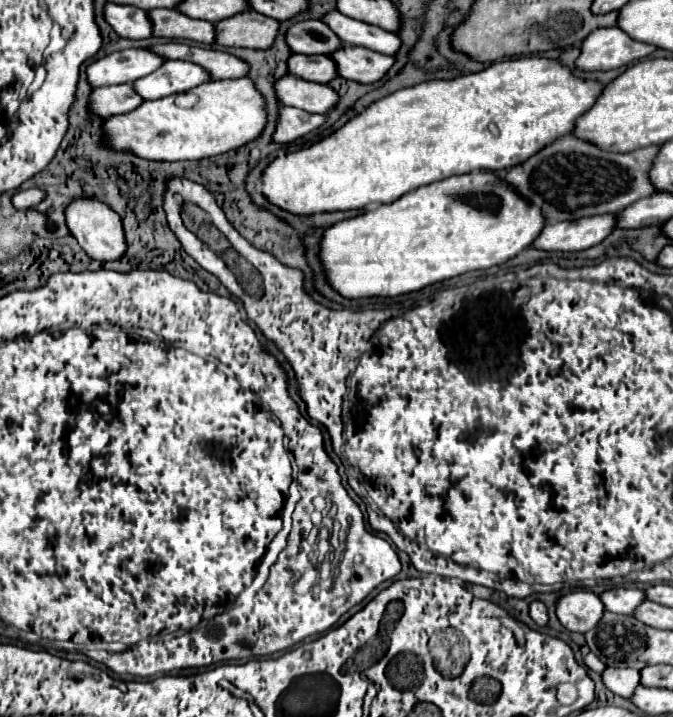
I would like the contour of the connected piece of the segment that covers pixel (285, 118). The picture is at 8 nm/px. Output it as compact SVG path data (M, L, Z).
M280 106L278 108L278 122L276 122L276 130L272 134L274 142L292 142L300 136L304 136L306 132L318 128L324 122L322 114L310 114L306 110L300 108L290 108L290 106Z

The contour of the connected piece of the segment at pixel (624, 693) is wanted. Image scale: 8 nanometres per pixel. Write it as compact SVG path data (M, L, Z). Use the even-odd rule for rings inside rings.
M610 668L602 672L604 686L622 698L630 698L634 688L640 684L640 672L636 668Z

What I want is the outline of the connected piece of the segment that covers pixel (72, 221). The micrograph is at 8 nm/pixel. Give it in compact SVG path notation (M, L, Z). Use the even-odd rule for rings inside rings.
M76 198L66 206L64 216L66 216L70 234L80 242L80 246L86 250L86 254L90 258L116 260L126 252L126 240L124 240L120 216L108 204L104 204L96 198Z

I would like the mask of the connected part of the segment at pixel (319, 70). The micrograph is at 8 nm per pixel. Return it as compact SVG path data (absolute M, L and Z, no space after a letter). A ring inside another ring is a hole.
M292 54L288 58L288 72L304 78L308 82L318 82L318 84L328 84L332 78L336 78L336 64L332 62L330 56L306 56L306 54Z

